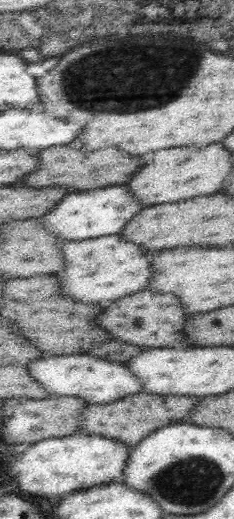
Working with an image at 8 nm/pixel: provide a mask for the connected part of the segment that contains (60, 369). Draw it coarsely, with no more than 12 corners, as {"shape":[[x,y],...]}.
{"shape":[[88,354],[28,365],[48,397],[114,403],[142,390],[122,363]]}

